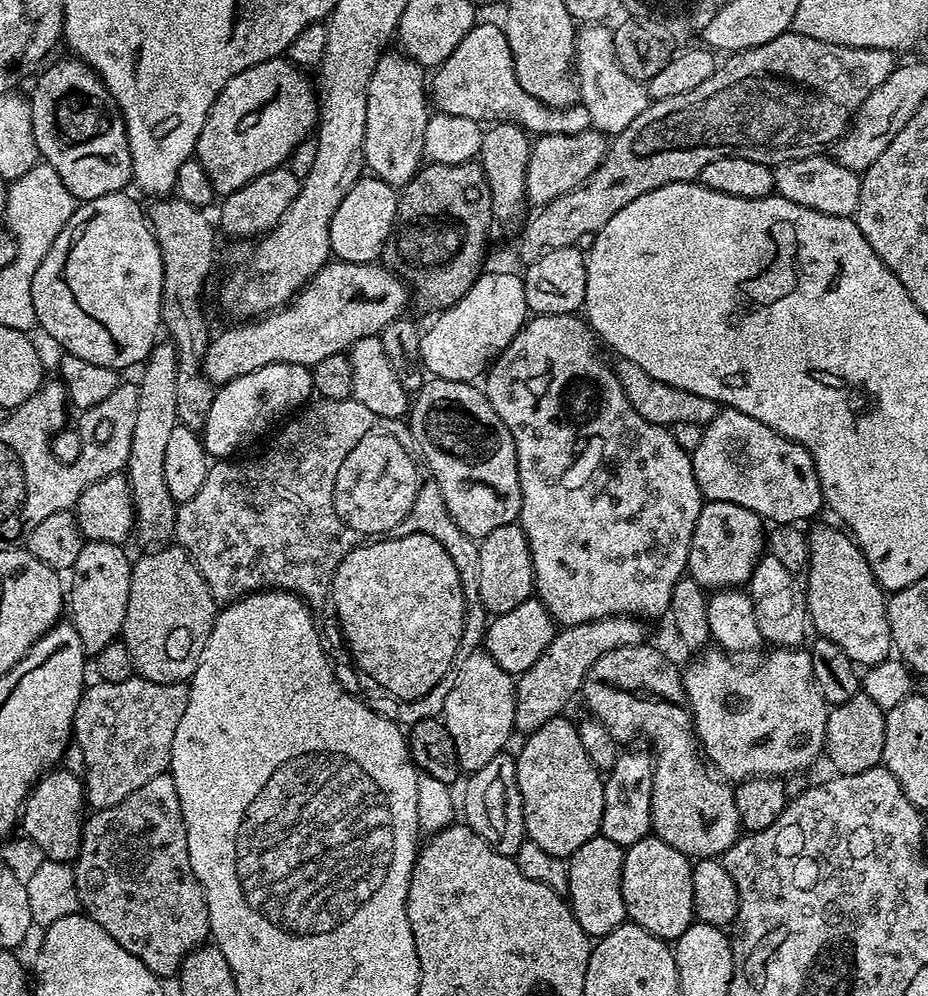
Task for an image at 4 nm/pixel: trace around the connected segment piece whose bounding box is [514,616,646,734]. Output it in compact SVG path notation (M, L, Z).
M608 616L605 620L591 620L561 627L550 646L542 650L538 662L534 662L534 666L530 666L530 670L523 672L516 680L515 731L521 734L537 732L542 726L546 726L546 722L561 715L565 711L564 707L575 696L577 699L590 666L594 666L594 662L598 662L602 654L645 643L644 628L640 624L643 623L635 616Z

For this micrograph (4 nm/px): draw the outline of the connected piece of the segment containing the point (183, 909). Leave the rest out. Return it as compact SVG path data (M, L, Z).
M171 774L150 778L150 782L146 782L146 786L138 786L138 790L134 790L134 794L126 794L126 798L122 798L122 802L118 802L118 806L95 809L84 821L80 853L76 855L74 871L83 915L98 922L98 926L102 926L102 930L106 930L106 934L110 934L110 938L114 938L114 942L118 942L118 946L122 946L122 950L130 950L130 954L134 954L134 958L138 958L138 962L142 962L142 966L146 966L154 975L161 978L175 977L179 973L180 964L186 959L188 953L199 948L209 939L206 898L202 886L194 874L194 866L190 866L190 850L186 842L186 822L182 818L182 802L178 802L178 786L174 786L174 778Z

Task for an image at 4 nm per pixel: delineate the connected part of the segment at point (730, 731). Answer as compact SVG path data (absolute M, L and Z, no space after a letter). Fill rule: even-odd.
M803 647L776 648L772 650L769 656L762 657L753 668L747 668L744 664L735 664L735 662L732 661L735 659L723 650L712 650L716 652L708 651L709 650L701 651L699 655L697 655L701 656L698 657L688 669L685 667L682 672L686 707L688 711L692 713L692 727L696 730L696 738L703 755L706 757L707 763L728 782L747 780L750 776L775 776L777 778L784 778L787 777L787 772L800 772L803 768L810 767L811 764L815 762L816 755L819 757L824 751L826 718L828 717L828 709L830 707L822 698L822 694L816 685L811 651L805 650Z

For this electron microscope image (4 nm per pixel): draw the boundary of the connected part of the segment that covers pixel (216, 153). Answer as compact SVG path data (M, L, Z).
M277 58L258 62L226 82L210 106L194 153L216 193L233 192L258 174L281 167L298 142L309 139L318 123L318 96L313 81L304 76L291 60Z

